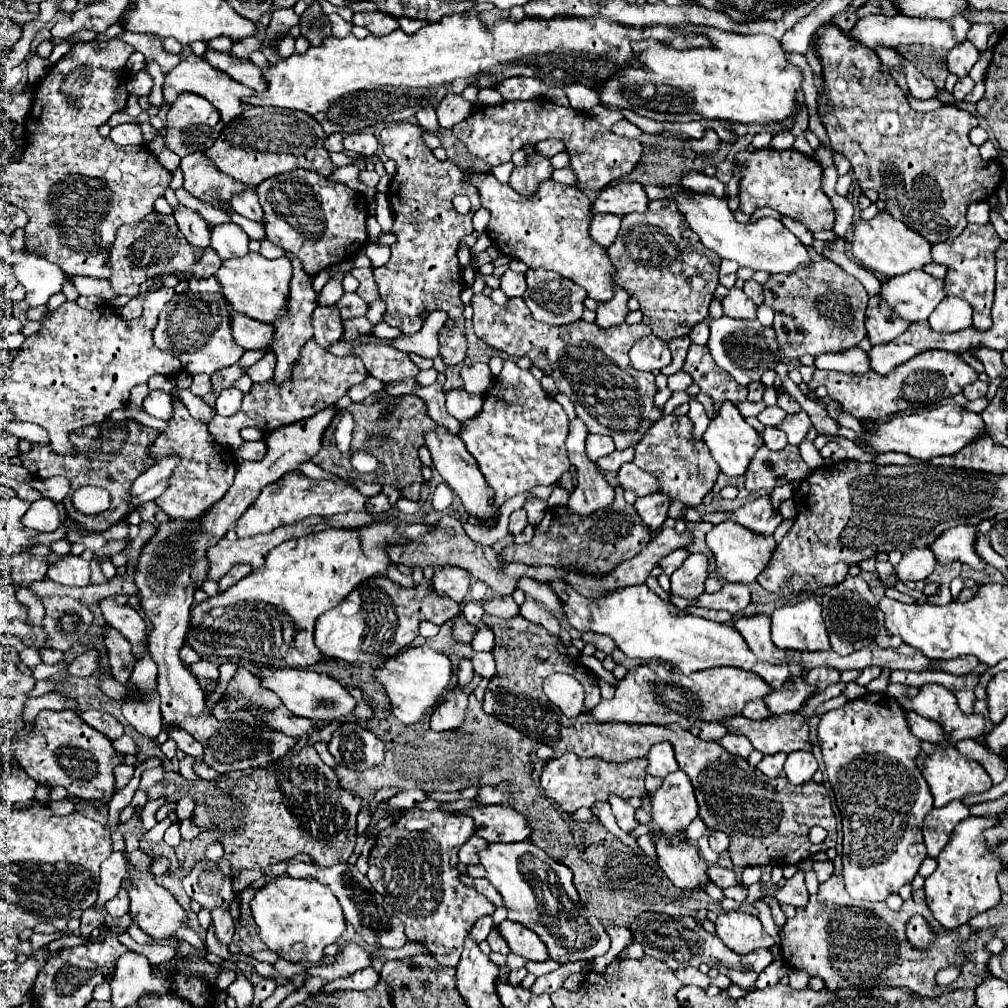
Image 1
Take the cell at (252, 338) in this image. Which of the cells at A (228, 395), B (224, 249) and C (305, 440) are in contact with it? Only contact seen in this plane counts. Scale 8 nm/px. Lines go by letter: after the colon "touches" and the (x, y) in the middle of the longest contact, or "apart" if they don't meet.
A: apart
B: apart
C: apart

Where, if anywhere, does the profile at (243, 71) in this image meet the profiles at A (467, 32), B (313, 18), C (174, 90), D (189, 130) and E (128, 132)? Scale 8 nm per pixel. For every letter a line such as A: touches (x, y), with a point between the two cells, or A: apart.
A: touches (265, 81)
B: apart
C: touches (227, 75)
D: apart
E: apart

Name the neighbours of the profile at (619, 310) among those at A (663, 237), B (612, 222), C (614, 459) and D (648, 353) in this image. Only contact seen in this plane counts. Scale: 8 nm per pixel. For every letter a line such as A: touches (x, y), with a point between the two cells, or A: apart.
A: touches (624, 288)
B: apart
C: apart
D: apart

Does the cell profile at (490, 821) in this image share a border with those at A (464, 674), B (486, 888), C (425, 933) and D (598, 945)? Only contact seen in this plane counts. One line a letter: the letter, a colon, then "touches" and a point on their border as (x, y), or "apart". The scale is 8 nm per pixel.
A: apart
B: apart
C: touches (469, 817)
D: touches (508, 842)

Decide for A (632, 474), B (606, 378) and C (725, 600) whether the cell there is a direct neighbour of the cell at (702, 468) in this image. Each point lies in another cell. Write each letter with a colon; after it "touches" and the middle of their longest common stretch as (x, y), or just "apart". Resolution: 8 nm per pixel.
A: touches (650, 473)
B: touches (647, 430)
C: apart

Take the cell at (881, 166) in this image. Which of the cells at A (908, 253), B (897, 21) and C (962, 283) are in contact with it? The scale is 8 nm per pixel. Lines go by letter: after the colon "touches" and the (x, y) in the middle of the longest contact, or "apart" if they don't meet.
A: touches (907, 226)
B: touches (859, 43)
C: touches (951, 239)

